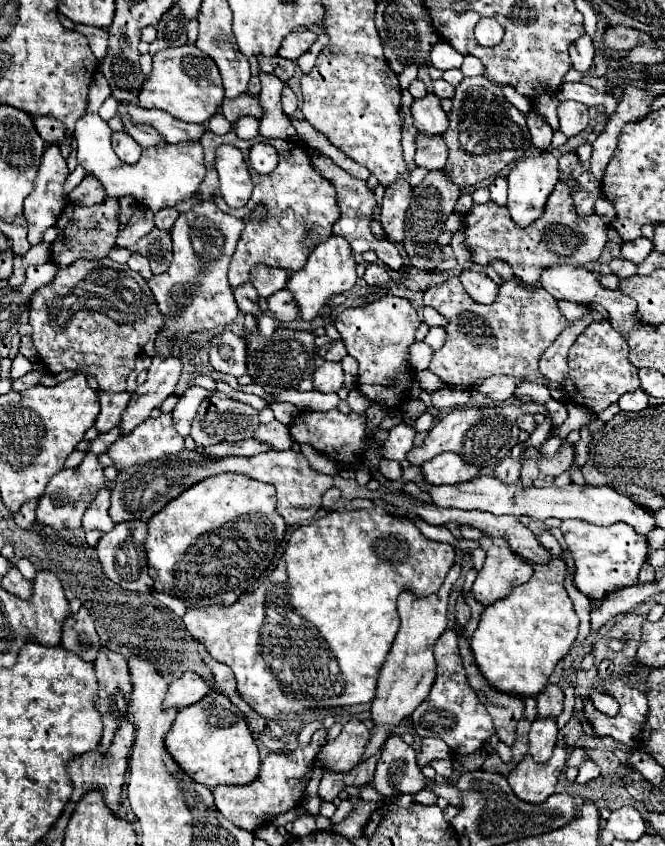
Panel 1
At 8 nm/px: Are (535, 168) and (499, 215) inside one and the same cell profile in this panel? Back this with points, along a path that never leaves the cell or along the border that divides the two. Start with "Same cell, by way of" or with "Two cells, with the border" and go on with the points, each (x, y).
Two cells, with the border (506, 205), (509, 208), (509, 211), (511, 212), (511, 219), (515, 222), (515, 225), (518, 225), (522, 228), (525, 227)

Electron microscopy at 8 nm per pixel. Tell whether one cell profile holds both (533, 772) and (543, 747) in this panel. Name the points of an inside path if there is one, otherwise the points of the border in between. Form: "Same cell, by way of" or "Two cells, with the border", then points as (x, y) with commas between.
Two cells, with the border (529, 754), (531, 754), (531, 757), (537, 763), (543, 764), (552, 757), (554, 748), (556, 747), (556, 744), (559, 742)

